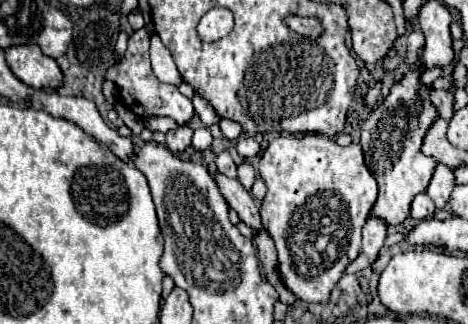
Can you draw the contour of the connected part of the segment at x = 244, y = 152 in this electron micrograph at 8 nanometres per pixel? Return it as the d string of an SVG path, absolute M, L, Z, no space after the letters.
M241 136L237 140L237 152L239 152L239 156L243 156L247 160L253 160L255 156L259 156L261 146L253 136Z

